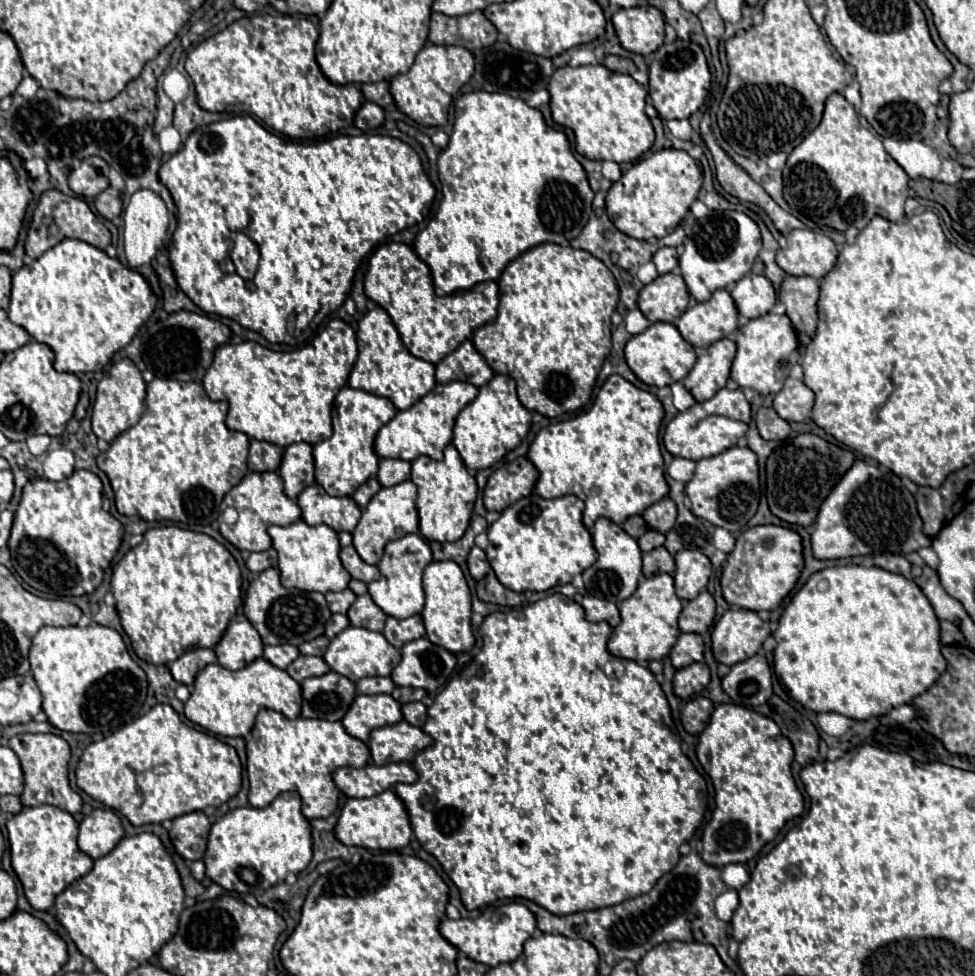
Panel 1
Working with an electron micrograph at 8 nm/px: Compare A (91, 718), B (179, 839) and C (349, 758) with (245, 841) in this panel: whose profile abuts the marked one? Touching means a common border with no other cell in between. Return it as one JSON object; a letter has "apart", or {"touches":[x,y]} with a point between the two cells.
{"A":"apart","B":{"touches":[206,840]},"C":{"touches":[277,796]}}

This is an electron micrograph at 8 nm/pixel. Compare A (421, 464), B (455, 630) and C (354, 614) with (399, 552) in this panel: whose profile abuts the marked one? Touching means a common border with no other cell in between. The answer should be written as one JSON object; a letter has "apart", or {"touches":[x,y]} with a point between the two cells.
{"A":{"touches":[423,537]},"B":{"touches":[422,587]},"C":{"touches":[376,604]}}

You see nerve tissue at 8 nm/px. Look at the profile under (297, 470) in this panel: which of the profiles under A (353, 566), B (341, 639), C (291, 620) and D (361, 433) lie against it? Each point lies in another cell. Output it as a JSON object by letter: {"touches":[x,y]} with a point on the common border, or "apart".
{"A":"apart","B":"apart","C":"apart","D":{"touches":[313,464]}}

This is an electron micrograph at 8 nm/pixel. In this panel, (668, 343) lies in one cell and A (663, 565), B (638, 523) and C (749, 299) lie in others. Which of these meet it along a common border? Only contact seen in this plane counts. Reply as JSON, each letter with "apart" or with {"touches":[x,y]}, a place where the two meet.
{"A":"apart","B":"apart","C":"apart"}

